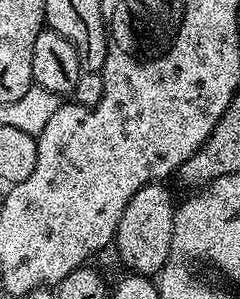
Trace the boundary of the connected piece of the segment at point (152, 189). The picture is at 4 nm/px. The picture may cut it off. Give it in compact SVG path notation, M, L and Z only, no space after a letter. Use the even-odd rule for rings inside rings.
M167 184L144 185L126 203L122 219L116 228L114 249L120 252L120 261L125 270L143 275L156 275L172 255L172 236L174 235L174 215L177 202L172 201L172 193Z

